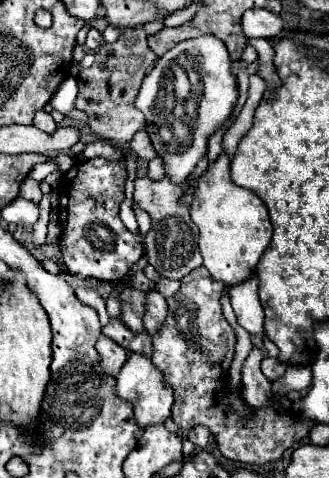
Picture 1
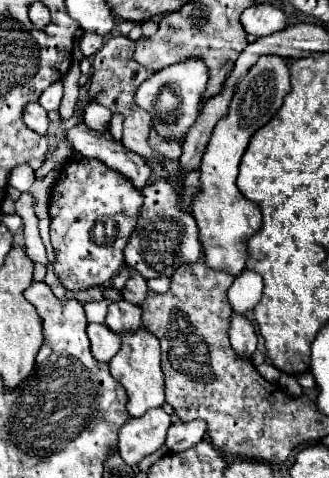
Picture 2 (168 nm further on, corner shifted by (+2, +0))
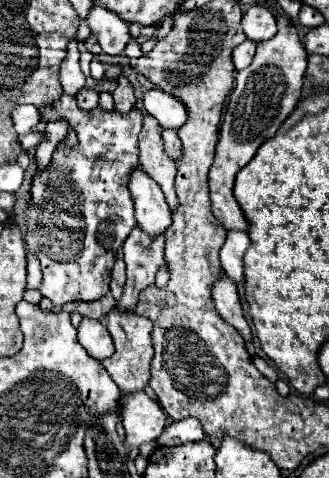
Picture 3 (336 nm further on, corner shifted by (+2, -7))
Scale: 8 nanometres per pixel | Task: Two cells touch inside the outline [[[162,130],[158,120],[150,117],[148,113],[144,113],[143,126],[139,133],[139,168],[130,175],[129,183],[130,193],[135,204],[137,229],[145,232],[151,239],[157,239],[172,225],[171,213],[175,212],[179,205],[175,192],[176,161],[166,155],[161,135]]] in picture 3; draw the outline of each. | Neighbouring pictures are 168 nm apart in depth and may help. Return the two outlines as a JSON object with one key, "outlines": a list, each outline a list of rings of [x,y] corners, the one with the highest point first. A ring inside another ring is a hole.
{"outlines":[[[[144,113],[143,126],[139,133],[139,167],[151,180],[154,180],[155,184],[158,184],[167,207],[173,213],[179,205],[175,192],[177,167],[176,161],[166,155],[162,130],[158,120]]],[[[140,167],[130,175],[129,189],[135,204],[137,229],[157,239],[172,225],[171,210],[162,190]]]]}

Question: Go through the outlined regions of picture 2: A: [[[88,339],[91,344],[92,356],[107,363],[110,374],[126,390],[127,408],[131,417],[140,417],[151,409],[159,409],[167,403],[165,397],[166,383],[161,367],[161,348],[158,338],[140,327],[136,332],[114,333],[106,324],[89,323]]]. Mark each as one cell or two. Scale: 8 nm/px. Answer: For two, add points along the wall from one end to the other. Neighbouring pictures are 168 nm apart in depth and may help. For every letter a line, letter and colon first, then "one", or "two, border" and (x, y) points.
A: two, border (119, 334), (119, 348), (107, 363)

